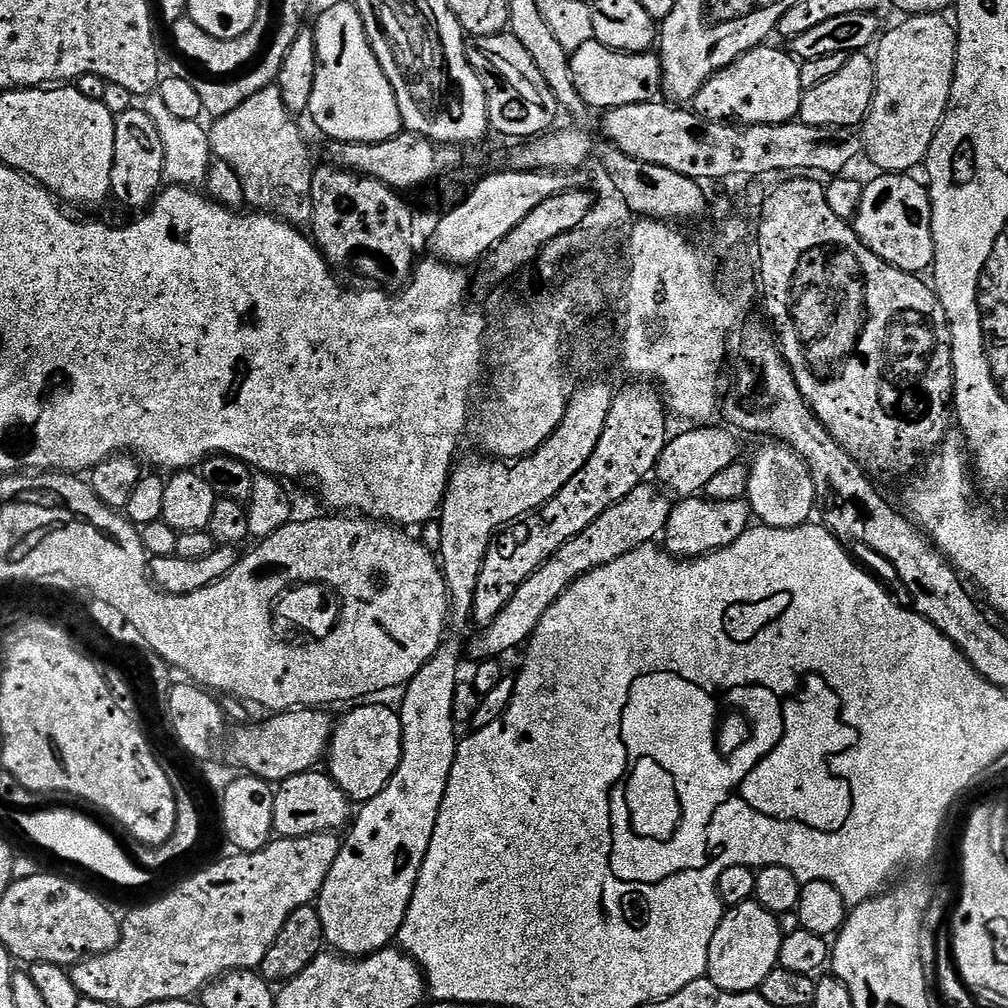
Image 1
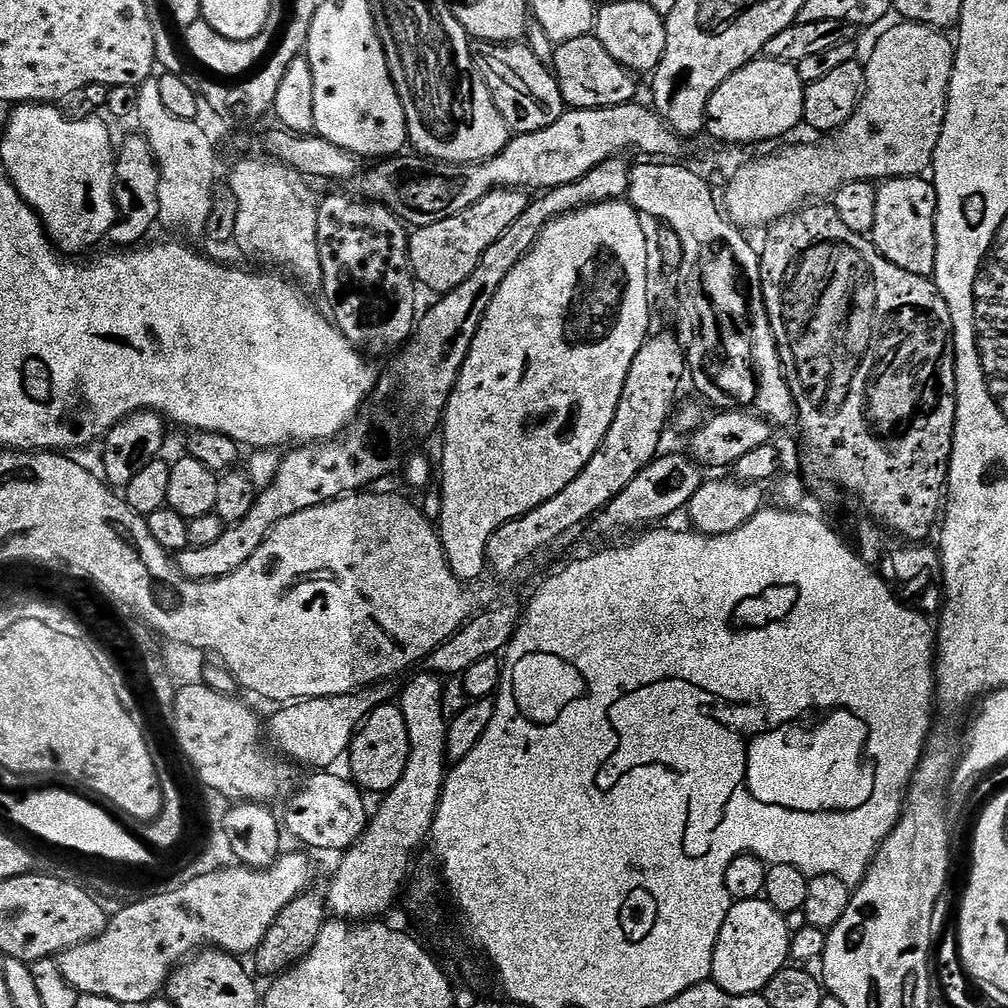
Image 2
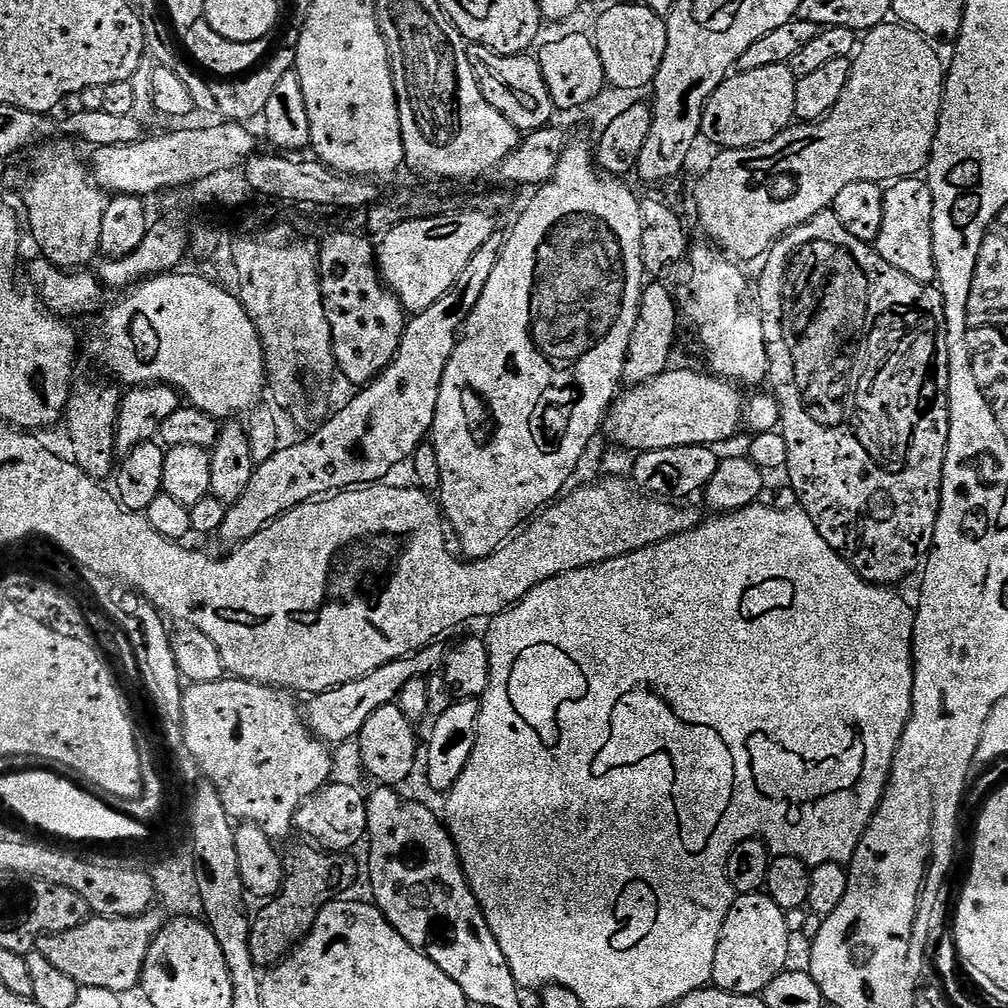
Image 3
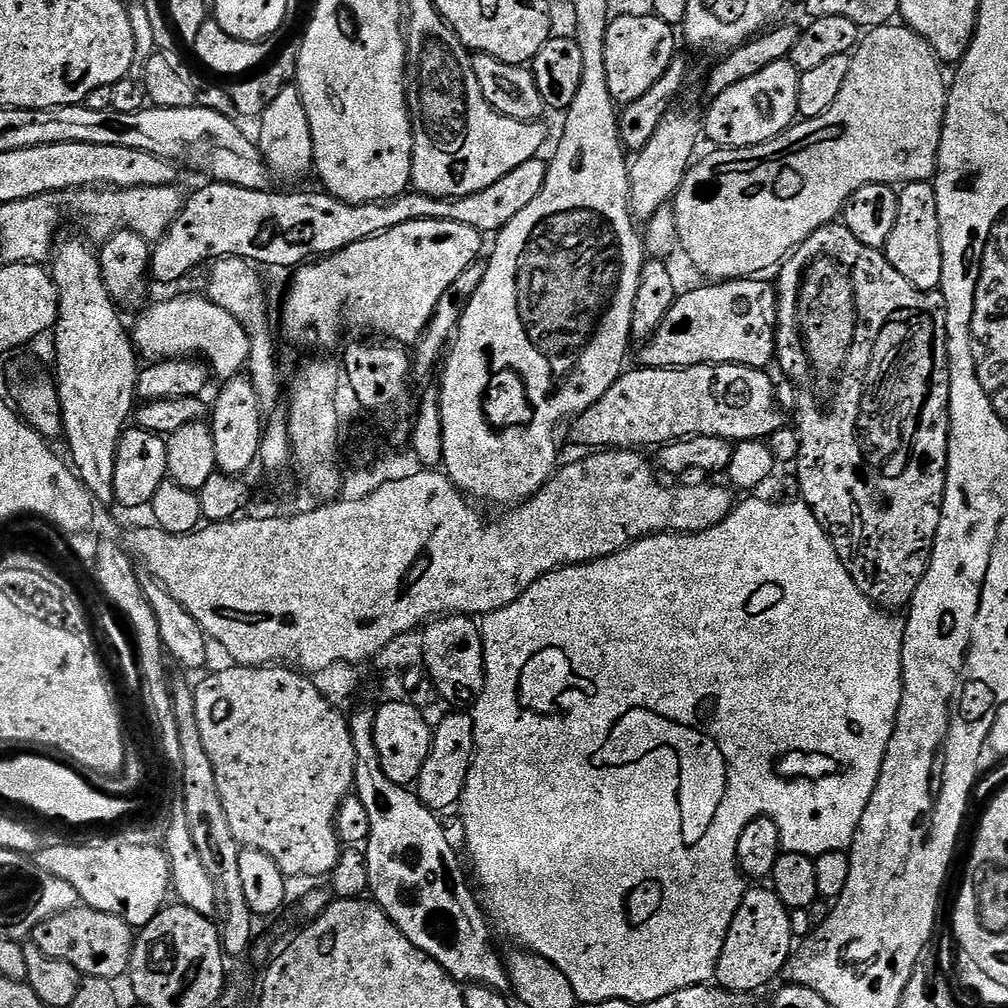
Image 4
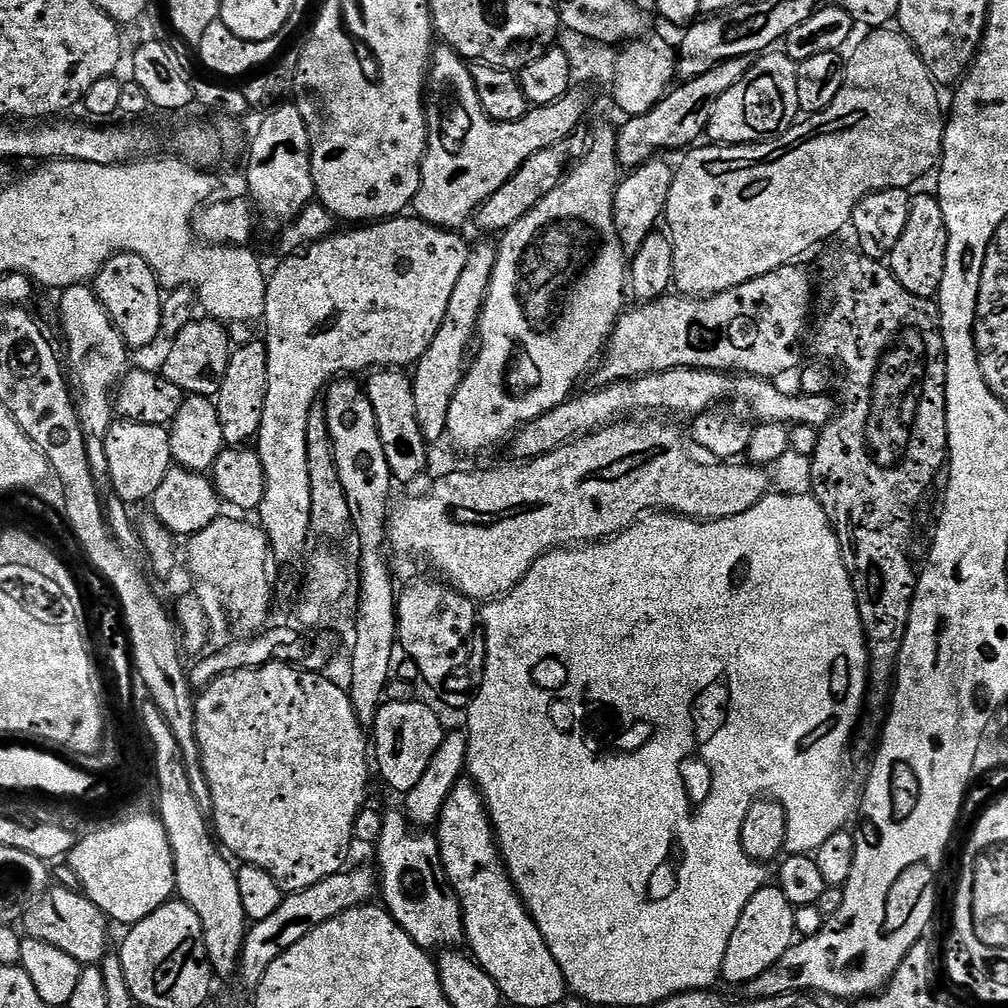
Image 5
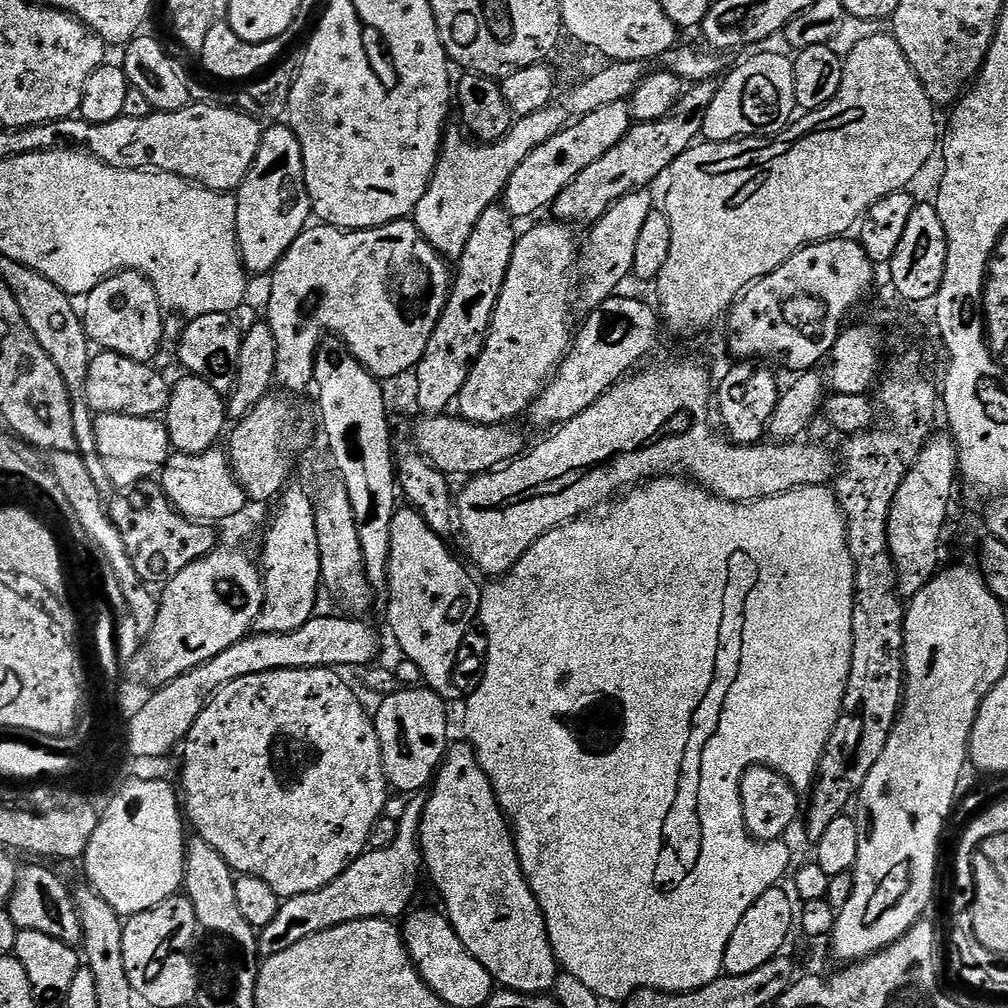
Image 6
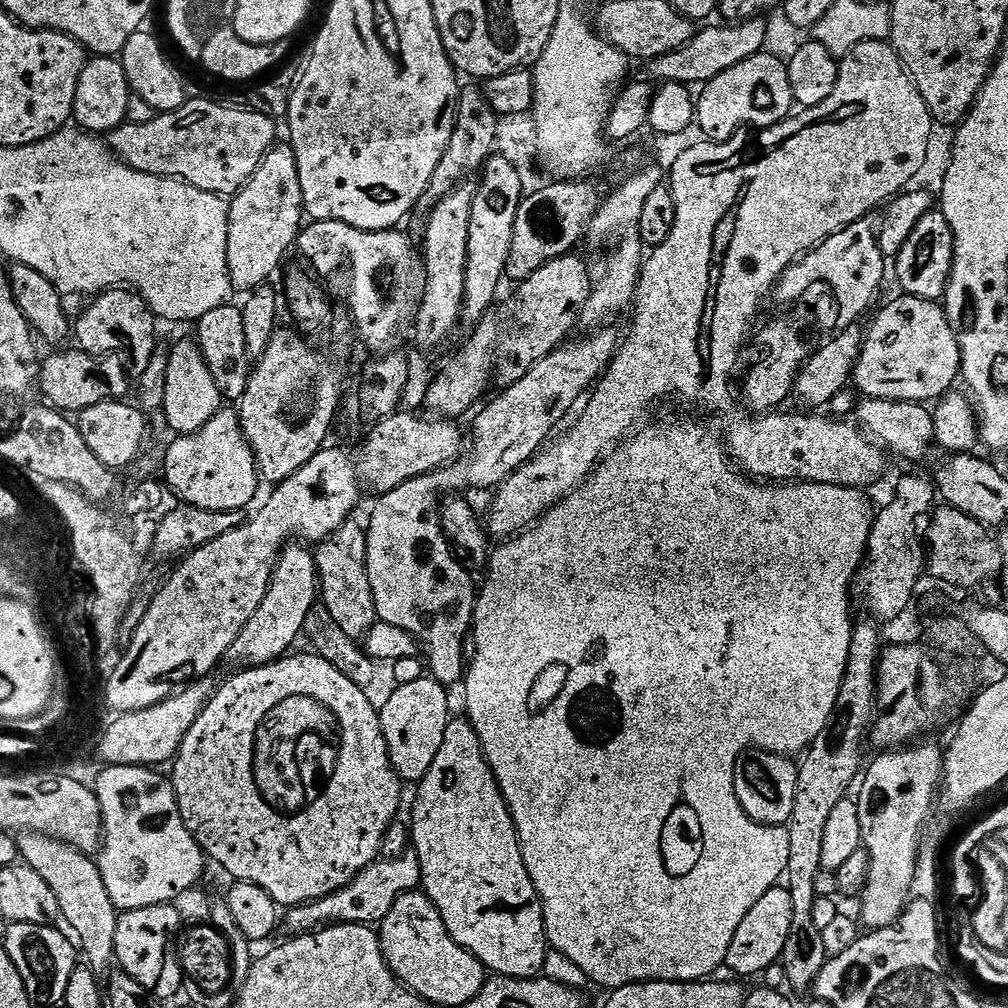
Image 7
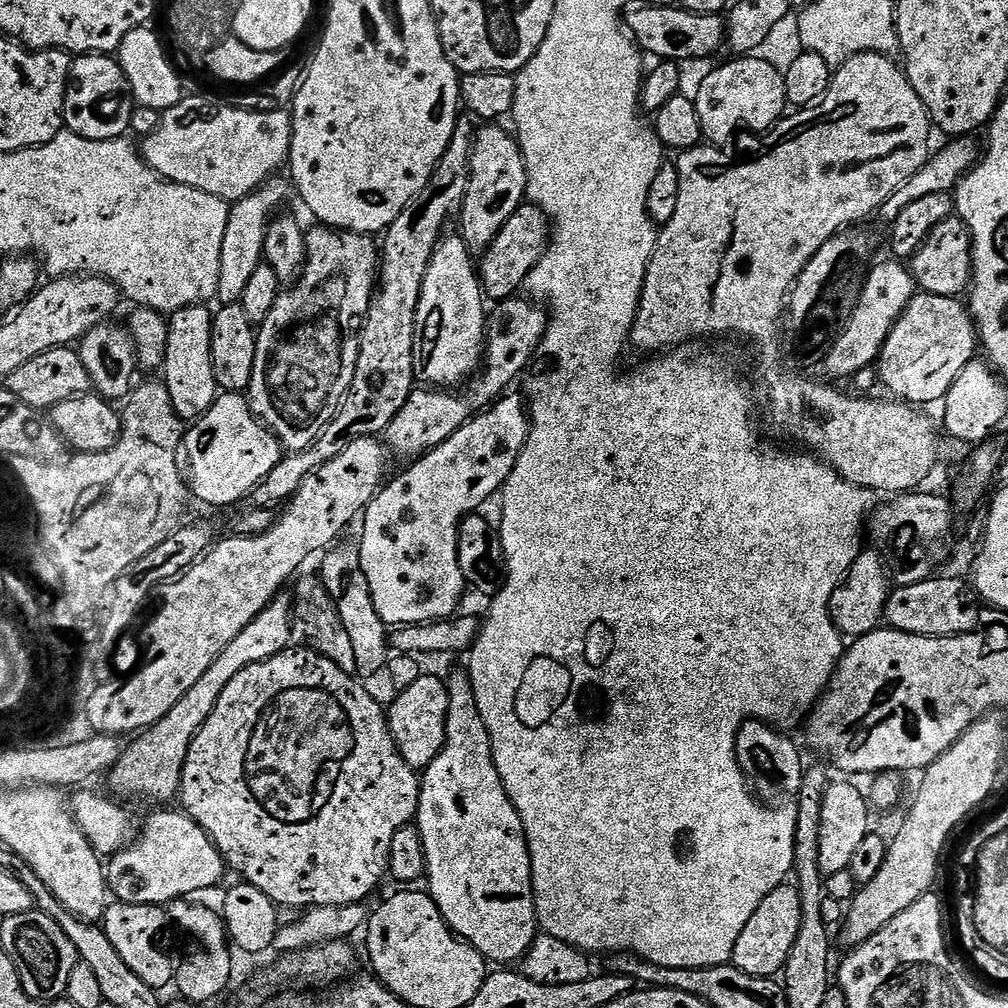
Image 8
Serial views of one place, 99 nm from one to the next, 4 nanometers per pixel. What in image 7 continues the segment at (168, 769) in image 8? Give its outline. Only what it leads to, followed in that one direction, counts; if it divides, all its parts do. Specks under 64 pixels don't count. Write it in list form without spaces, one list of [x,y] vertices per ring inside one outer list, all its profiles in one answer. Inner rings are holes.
[[[300,542],[289,543],[275,564],[262,604],[238,634],[238,638],[235,638],[226,655],[227,659],[240,664],[236,666],[241,669],[260,668],[263,664],[284,659],[295,649],[292,647],[295,646],[296,639],[301,639],[307,616],[312,614],[317,604],[318,577],[313,549]]]

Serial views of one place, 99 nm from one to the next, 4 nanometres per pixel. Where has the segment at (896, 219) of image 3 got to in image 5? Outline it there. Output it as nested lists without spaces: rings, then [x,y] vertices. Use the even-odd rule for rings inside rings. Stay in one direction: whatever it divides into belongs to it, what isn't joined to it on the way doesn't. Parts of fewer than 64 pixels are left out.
[[[932,194],[913,195],[910,218],[906,218],[906,230],[902,230],[902,238],[898,238],[898,246],[894,246],[890,257],[892,273],[896,275],[903,288],[910,290],[910,294],[925,298],[935,297],[942,286],[947,245],[946,218],[942,218],[939,199]]]

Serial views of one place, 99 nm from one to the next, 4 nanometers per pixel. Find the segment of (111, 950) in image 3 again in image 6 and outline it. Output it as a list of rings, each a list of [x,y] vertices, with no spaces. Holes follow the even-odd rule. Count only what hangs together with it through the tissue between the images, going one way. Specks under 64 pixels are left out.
[[[32,862],[29,868],[21,867],[16,877],[16,888],[12,892],[11,898],[6,902],[6,907],[10,918],[21,932],[26,930],[38,930],[38,934],[50,934],[50,938],[58,938],[62,942],[73,946],[79,945],[84,939],[82,932],[82,922],[76,909],[76,897],[68,888],[51,872],[48,868],[43,868],[43,863]]]

